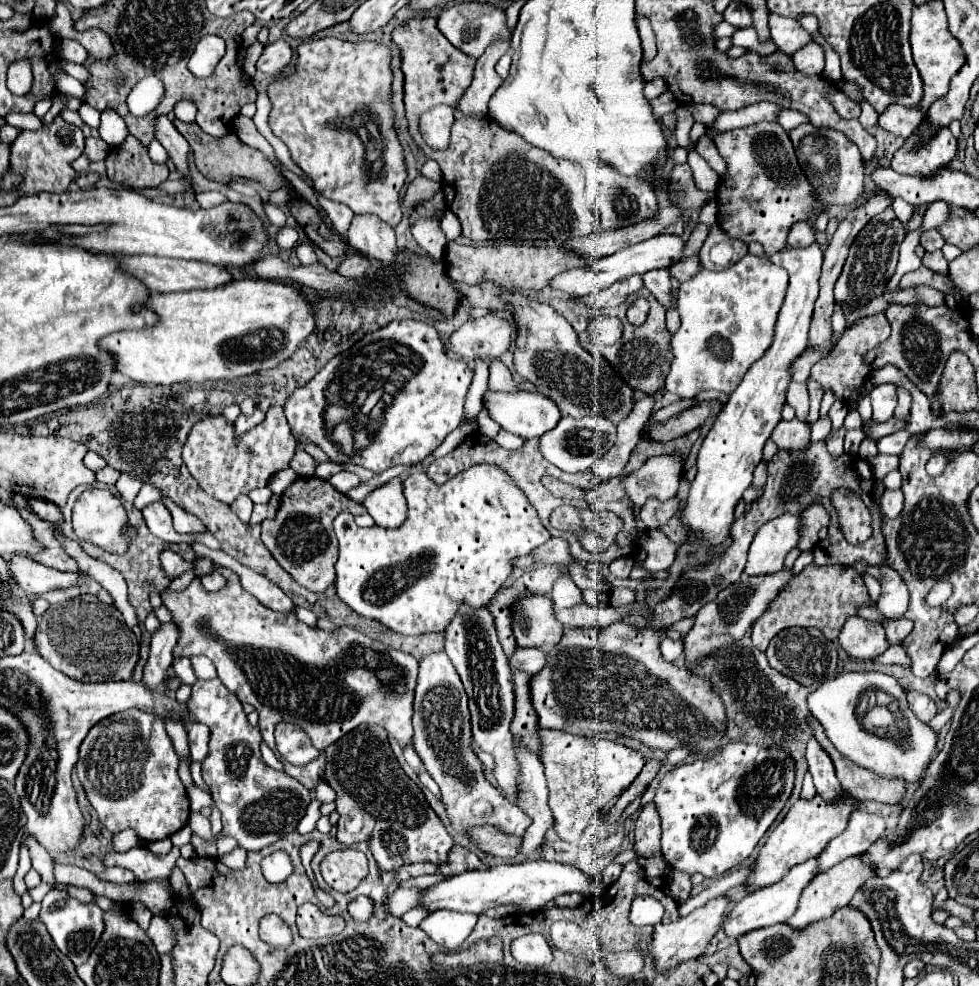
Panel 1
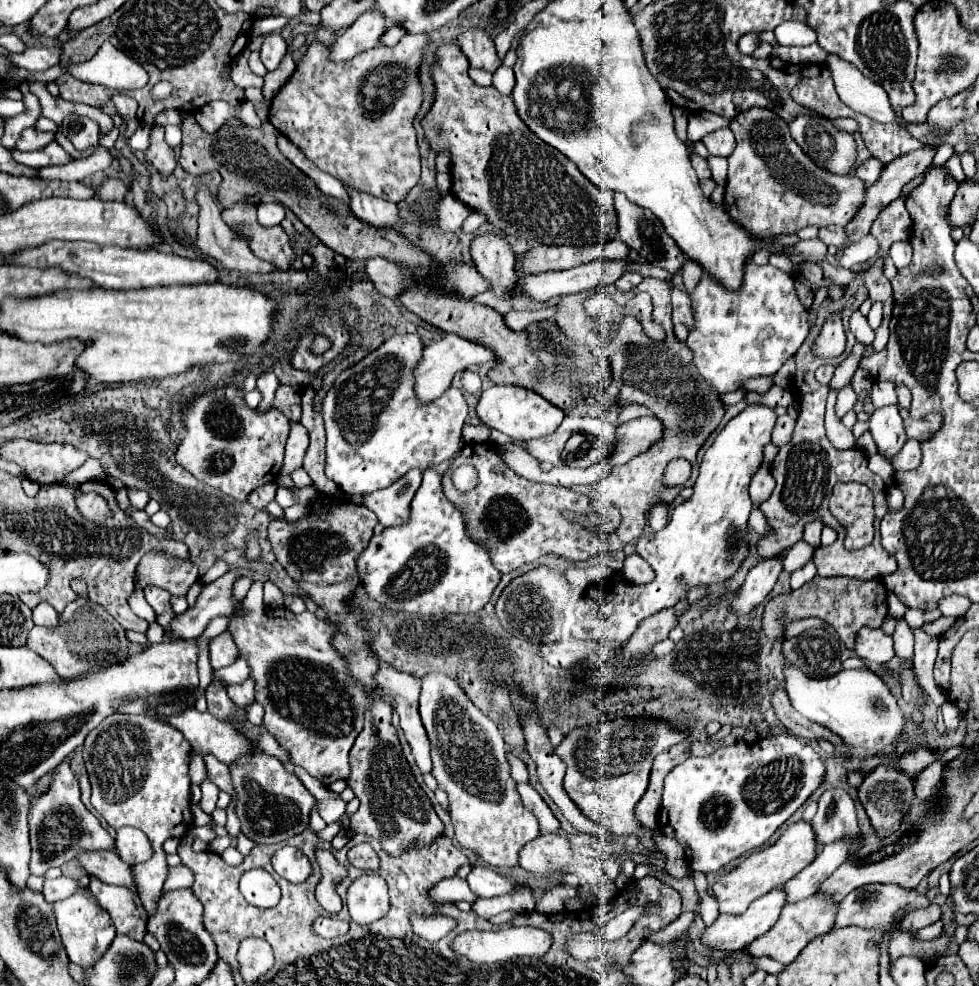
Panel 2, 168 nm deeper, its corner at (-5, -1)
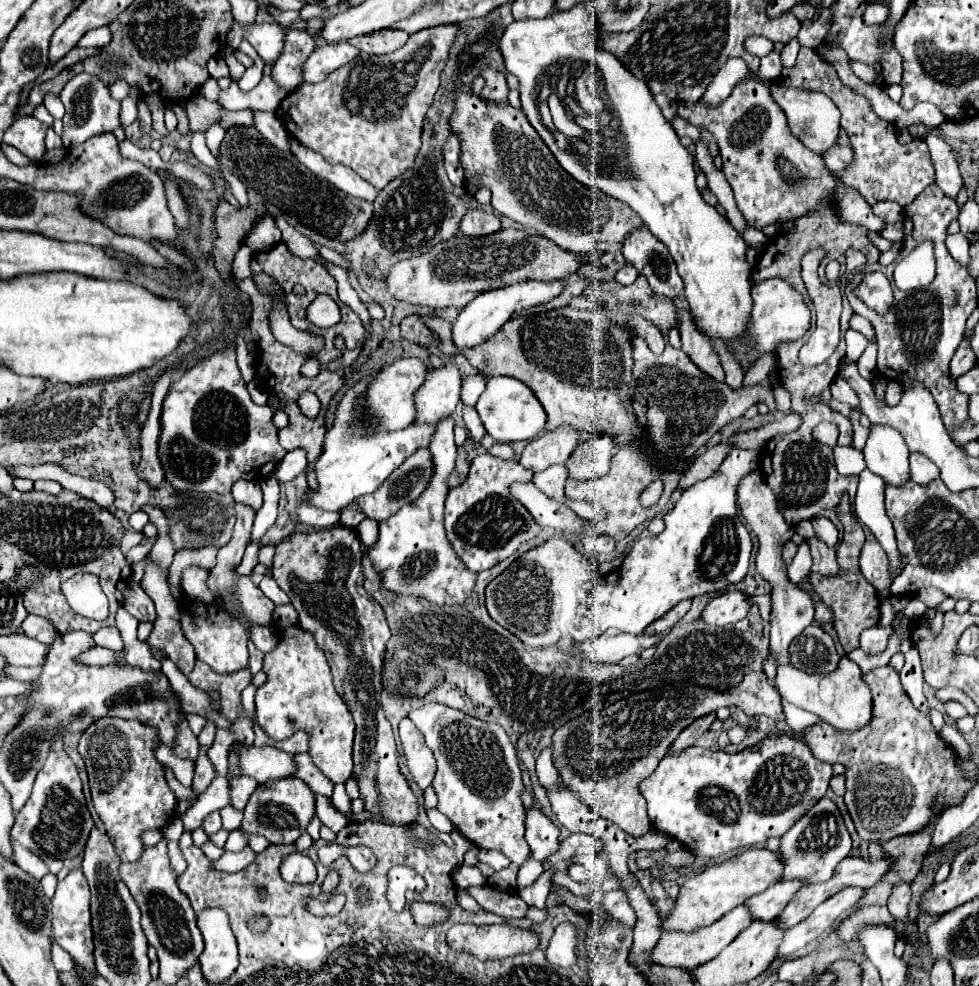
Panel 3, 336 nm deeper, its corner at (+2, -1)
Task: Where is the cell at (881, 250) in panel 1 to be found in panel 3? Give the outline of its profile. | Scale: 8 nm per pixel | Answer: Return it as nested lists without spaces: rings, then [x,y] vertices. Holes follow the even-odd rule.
[[[878,202],[872,206],[872,210],[884,220],[884,224],[896,224],[902,220],[902,206],[896,202]]]

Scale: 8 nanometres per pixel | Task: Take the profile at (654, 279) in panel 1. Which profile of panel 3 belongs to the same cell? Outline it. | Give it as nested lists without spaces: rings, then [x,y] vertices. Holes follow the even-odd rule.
[[[678,310],[676,312],[676,320],[678,320],[678,330],[682,336],[682,350],[690,356],[690,360],[708,376],[716,378],[718,382],[724,382],[724,370],[722,364],[710,344],[710,338],[704,336],[704,332],[700,332],[690,316],[688,310]]]

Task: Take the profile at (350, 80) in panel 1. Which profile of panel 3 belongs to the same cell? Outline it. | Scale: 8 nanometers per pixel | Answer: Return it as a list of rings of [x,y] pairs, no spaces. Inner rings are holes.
[[[434,26],[410,34],[408,42],[392,54],[372,56],[360,54],[352,64],[344,64],[330,72],[324,82],[304,82],[286,96],[276,108],[276,118],[284,124],[288,134],[302,146],[318,152],[330,164],[344,164],[358,176],[382,190],[388,182],[402,176],[414,162],[420,150],[420,132],[426,110],[440,86],[440,72],[448,60],[448,48],[454,42],[458,26]]]

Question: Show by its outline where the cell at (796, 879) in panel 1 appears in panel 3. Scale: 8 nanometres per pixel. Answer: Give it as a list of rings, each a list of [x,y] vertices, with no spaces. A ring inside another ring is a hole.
[[[738,906],[738,908],[734,908],[732,912],[728,912],[726,916],[722,916],[720,920],[716,920],[710,926],[702,926],[702,928],[696,928],[692,932],[664,932],[662,938],[658,940],[654,952],[652,952],[652,958],[658,964],[668,966],[668,968],[686,968],[686,970],[698,968],[700,964],[704,964],[704,962],[712,960],[716,954],[720,954],[752,922],[754,922],[754,918],[750,914],[750,908]]]

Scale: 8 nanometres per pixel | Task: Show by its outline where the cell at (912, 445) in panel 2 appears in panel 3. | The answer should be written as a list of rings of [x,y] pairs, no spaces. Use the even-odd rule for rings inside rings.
[[[920,452],[910,454],[910,480],[916,484],[928,484],[932,478],[938,478],[938,468]]]

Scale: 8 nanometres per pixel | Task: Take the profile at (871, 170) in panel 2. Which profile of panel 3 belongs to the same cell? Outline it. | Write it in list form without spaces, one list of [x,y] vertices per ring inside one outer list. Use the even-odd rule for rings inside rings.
[[[836,144],[836,148],[832,152],[828,152],[828,156],[824,156],[824,160],[832,172],[844,172],[852,164],[850,162],[852,158],[854,158],[852,148],[840,146],[840,144]]]

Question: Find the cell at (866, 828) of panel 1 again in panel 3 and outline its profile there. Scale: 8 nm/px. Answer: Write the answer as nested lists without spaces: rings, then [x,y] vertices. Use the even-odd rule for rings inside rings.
[[[782,880],[772,884],[766,892],[752,896],[746,900],[746,906],[750,908],[754,920],[774,920],[780,916],[780,912],[786,908],[786,904],[796,896],[796,892],[806,886],[802,880]]]

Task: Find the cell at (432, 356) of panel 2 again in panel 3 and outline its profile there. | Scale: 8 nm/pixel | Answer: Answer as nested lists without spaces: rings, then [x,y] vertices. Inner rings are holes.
[[[400,358],[386,370],[378,374],[378,378],[372,382],[372,388],[368,388],[368,396],[364,398],[364,404],[368,404],[368,412],[372,416],[376,414],[376,424],[382,424],[380,428],[396,430],[396,428],[406,428],[416,420],[416,402],[414,394],[418,388],[426,382],[430,366],[422,362],[420,358]]]

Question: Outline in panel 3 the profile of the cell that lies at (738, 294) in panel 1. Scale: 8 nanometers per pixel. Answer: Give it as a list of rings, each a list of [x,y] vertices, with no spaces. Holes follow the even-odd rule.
[[[768,278],[752,284],[752,312],[748,320],[748,330],[744,336],[730,342],[734,360],[744,368],[752,368],[762,356],[776,354],[780,344],[790,344],[800,340],[810,328],[810,310],[806,308],[802,296],[782,278]]]

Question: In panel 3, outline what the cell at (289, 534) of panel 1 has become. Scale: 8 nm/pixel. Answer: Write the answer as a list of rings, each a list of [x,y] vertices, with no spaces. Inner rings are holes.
[[[338,526],[332,530],[322,530],[314,534],[292,534],[276,546],[272,578],[288,594],[292,606],[298,612],[300,626],[310,630],[328,658],[332,668],[336,692],[346,700],[348,710],[356,722],[354,736],[354,770],[352,778],[358,784],[360,800],[364,800],[364,810],[372,816],[372,822],[382,824],[412,824],[418,818],[418,798],[410,790],[406,778],[398,768],[398,752],[394,744],[392,726],[384,716],[380,704],[382,696],[382,668],[384,668],[384,650],[390,638],[390,630],[384,618],[380,604],[362,588],[362,546],[356,530]]]

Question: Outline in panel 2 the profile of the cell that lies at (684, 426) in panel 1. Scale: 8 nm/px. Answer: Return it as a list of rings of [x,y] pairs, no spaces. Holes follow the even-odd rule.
[[[655,416],[635,418],[617,428],[619,444],[615,444],[615,452],[611,452],[611,466],[623,466],[633,456],[643,454],[651,444],[661,438],[663,424],[655,420]]]

